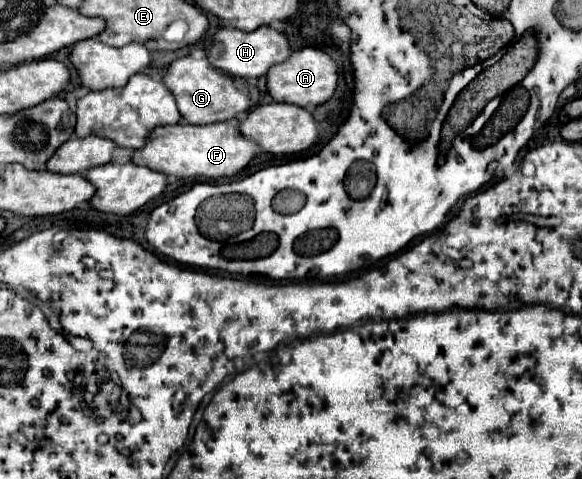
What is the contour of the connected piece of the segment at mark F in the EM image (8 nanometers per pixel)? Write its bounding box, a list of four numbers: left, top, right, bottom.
[132,122,260,178]

